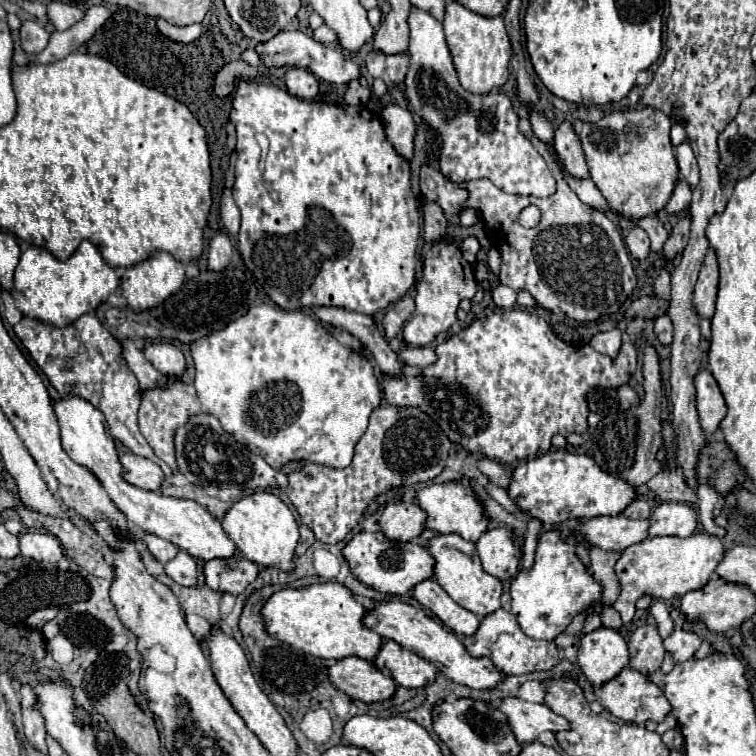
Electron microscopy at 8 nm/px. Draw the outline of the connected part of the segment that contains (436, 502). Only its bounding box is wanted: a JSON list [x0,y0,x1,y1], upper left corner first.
[416,482,488,542]

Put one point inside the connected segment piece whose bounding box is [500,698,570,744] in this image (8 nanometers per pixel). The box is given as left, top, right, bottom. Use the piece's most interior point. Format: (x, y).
(528, 720)

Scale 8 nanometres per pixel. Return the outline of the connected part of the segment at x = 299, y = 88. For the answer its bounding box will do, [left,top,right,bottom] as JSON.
[284,68,318,100]

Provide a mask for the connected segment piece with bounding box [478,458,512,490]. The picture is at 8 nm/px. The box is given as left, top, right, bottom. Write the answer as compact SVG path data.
M482 458L478 462L478 466L480 466L480 472L484 472L494 486L500 486L500 488L508 490L510 480L512 480L512 470L510 468L502 466L502 464L494 462L494 460L488 460L488 458Z

